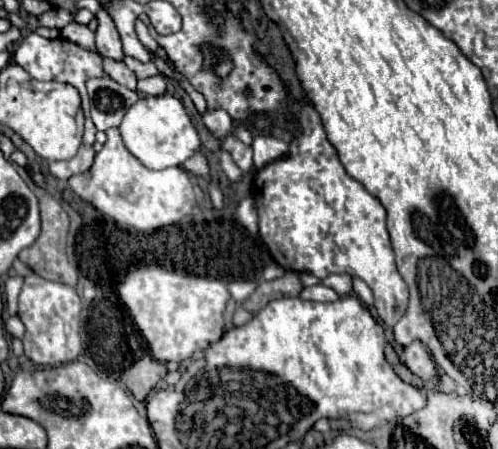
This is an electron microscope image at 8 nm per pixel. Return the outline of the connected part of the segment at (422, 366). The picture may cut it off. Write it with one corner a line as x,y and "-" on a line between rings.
413,341
411,345
407,345
405,349
401,349
399,353
401,363
417,377
421,377
425,383
435,383
439,385
437,379
437,365
431,359
429,349
421,343
421,341

